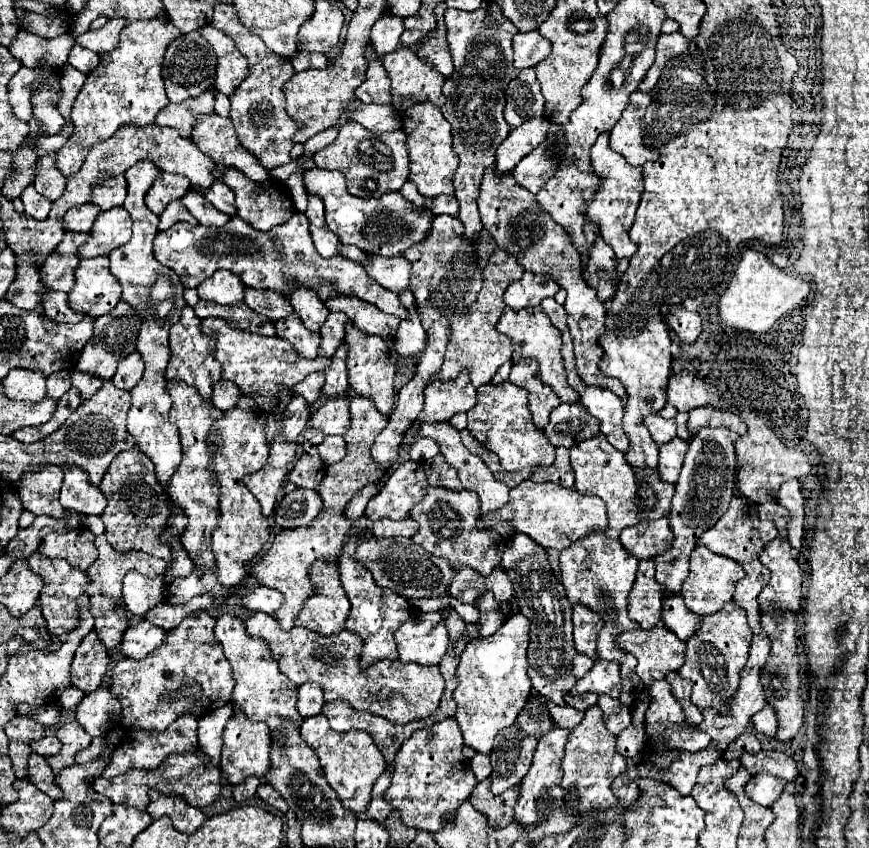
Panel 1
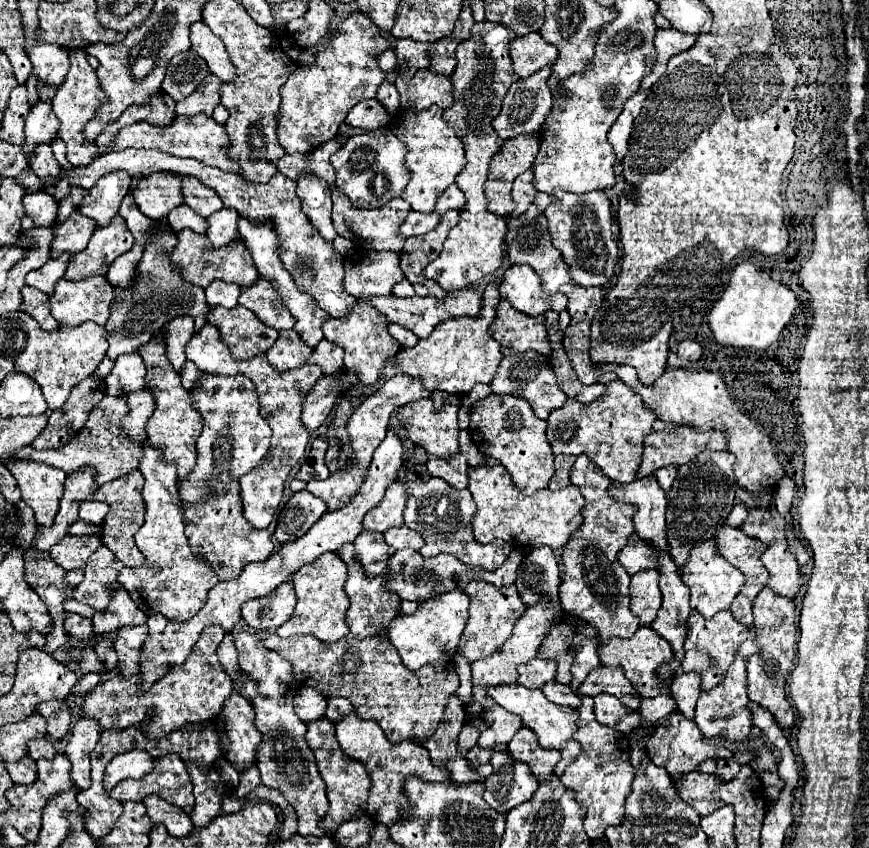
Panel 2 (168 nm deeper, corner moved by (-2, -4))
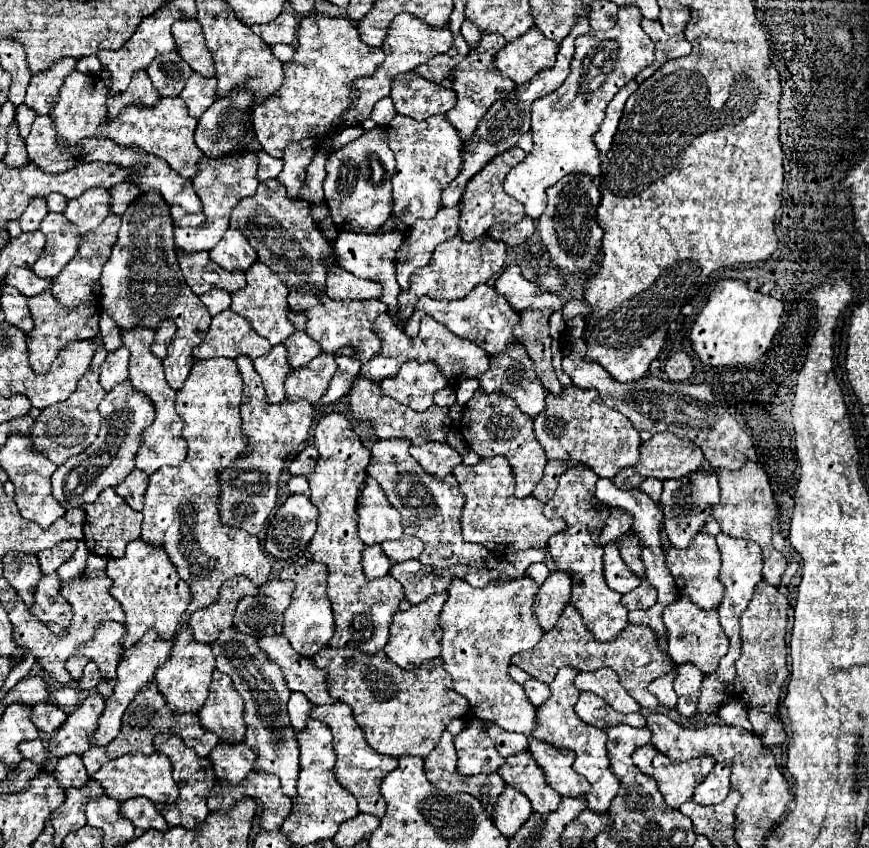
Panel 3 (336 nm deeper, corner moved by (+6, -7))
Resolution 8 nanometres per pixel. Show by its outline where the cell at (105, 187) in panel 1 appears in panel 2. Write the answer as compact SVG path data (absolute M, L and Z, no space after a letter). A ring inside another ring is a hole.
M112 171L96 181L96 185L80 201L80 213L94 219L98 227L110 223L118 213L124 195L130 191L130 175L126 171Z

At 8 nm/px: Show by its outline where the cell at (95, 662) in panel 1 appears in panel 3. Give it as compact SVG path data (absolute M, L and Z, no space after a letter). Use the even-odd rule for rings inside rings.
M56 574L42 576L40 586L36 586L36 606L30 610L40 622L44 622L52 634L64 634L72 620L72 610L68 602L60 596L60 582Z

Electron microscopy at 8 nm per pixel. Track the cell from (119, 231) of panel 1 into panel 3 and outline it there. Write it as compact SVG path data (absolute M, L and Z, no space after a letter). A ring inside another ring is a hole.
M108 214L106 220L96 230L82 236L80 250L64 266L64 270L54 278L54 284L52 284L52 290L50 290L64 306L74 306L76 302L82 302L82 300L88 300L88 298L100 294L100 272L102 272L104 262L110 258L112 246L118 240L118 236L116 236L118 230L120 230L120 216Z

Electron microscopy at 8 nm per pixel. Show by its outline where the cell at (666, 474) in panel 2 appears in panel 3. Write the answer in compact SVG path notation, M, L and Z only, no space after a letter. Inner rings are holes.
M646 478L646 480L640 484L640 488L642 488L650 498L654 498L654 502L660 500L660 494L662 494L662 482L660 482L658 478Z

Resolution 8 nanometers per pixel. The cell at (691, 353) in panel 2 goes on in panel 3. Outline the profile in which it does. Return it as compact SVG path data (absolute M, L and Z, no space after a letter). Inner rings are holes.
M676 352L674 356L670 356L666 360L666 366L664 366L664 372L668 376L668 380L672 382L682 382L686 380L694 370L694 364L692 364L692 358L684 352Z

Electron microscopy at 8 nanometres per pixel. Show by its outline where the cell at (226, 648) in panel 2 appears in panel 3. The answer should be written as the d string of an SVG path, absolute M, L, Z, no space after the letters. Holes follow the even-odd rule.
M214 670L208 702L198 712L202 726L214 732L222 742L240 744L244 740L244 700L234 690L230 676Z

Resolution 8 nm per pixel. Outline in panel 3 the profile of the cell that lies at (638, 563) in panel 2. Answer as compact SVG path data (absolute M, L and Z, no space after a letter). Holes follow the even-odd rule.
M612 540L604 546L604 576L606 576L608 586L620 594L634 590L640 584L638 576L620 558L618 540Z

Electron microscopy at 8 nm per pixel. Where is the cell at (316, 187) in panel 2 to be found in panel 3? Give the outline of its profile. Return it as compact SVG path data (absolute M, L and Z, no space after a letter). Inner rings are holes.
M314 140L294 142L292 146L288 146L288 150L284 150L284 158L282 158L284 168L278 178L280 178L280 182L284 182L290 200L302 200L298 196L298 192L304 186L306 168L308 168L308 162L312 162L314 152L316 152Z

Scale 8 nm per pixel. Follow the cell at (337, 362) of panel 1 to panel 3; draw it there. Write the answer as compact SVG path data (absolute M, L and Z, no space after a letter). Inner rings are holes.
M332 412L320 418L320 422L314 428L314 444L320 456L314 472L308 476L308 482L312 490L310 500L318 508L318 530L308 548L310 548L312 560L328 566L328 598L332 602L334 624L336 624L336 632L332 636L330 646L334 648L348 646L366 654L374 654L382 650L384 644L388 642L388 626L392 622L392 614L398 610L398 604L404 598L404 590L402 590L402 584L392 576L366 582L360 566L360 554L364 550L364 542L358 538L358 530L356 530L356 498L358 498L356 494L358 494L360 482L364 482L366 478L366 466L370 464L370 450L360 442L352 422L342 412Z

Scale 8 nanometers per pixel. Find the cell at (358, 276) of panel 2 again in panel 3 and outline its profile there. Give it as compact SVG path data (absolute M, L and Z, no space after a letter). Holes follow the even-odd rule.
M332 266L326 280L326 294L332 300L370 300L380 298L382 284L378 280L364 280L344 268Z

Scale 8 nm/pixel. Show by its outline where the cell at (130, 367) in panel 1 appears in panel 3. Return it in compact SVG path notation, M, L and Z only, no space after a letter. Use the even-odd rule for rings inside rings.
M124 346L110 352L104 360L104 366L100 368L100 384L106 392L110 392L116 384L128 380L128 360L130 354Z

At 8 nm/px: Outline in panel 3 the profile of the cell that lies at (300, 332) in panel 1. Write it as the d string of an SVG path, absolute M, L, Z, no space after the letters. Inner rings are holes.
M284 344L272 346L272 350L266 356L260 356L258 360L254 360L254 368L264 382L268 402L272 404L282 402L284 400L284 378L292 370L288 362L286 346Z

